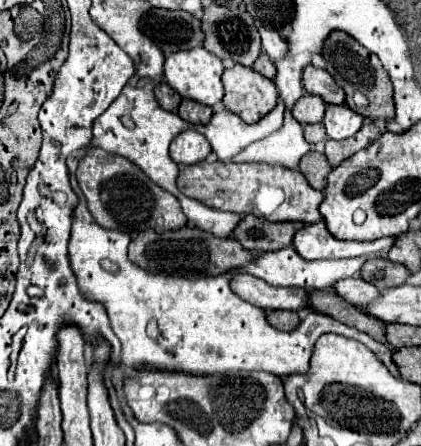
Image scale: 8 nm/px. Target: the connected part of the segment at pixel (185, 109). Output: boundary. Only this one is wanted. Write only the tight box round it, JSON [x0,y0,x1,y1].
[179,99,213,123]

